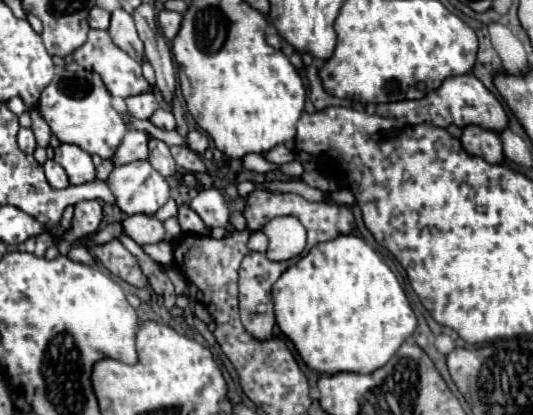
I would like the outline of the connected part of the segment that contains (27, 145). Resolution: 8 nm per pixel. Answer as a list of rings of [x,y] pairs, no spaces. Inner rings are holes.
[[[21,128],[19,134],[17,134],[17,140],[19,140],[19,148],[27,154],[33,154],[35,148],[37,148],[37,142],[35,142],[35,136],[33,136],[33,130],[31,128]]]

